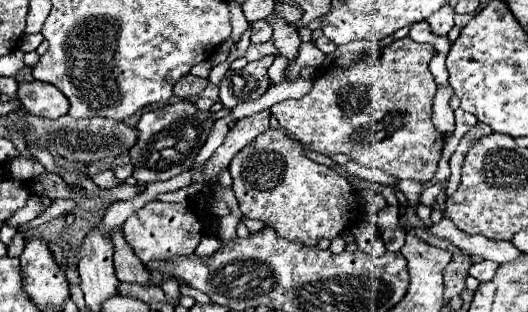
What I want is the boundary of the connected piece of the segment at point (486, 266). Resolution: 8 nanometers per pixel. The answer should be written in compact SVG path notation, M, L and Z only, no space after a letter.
M484 260L484 262L480 262L480 264L474 264L474 266L470 266L468 274L472 274L474 278L478 278L480 282L490 282L490 280L496 276L498 268L500 268L500 264L498 264L498 262Z

